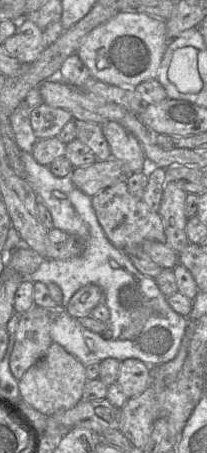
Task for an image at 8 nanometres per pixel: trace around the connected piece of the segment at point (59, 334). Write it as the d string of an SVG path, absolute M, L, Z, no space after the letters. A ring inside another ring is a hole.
M21 151L21 160L24 179L36 193L39 202L50 211L54 228L77 236L85 243L85 250L80 256L66 260L44 259L24 280L57 284L63 293L63 309L80 288L88 284L98 285L103 290L104 302L110 312L109 326L113 335L110 340L104 340L100 334L86 329L65 310L60 310L51 325L53 343L62 346L84 366L114 358L119 361L138 359L152 368L173 360L189 325L189 317L176 313L155 279L140 273L126 254L108 240L92 207L92 197L77 189L70 176L55 176L48 166L39 164L28 152ZM88 339L93 341L94 350L87 346Z

